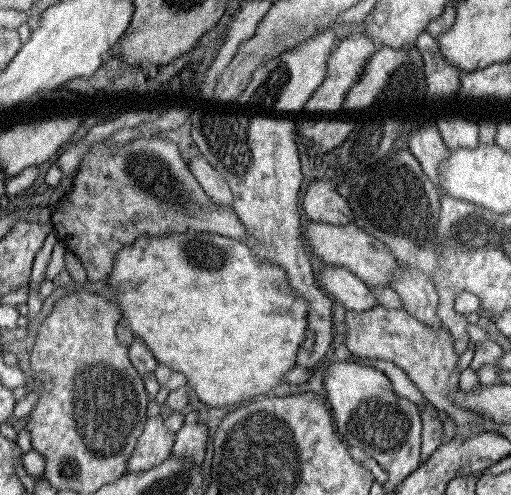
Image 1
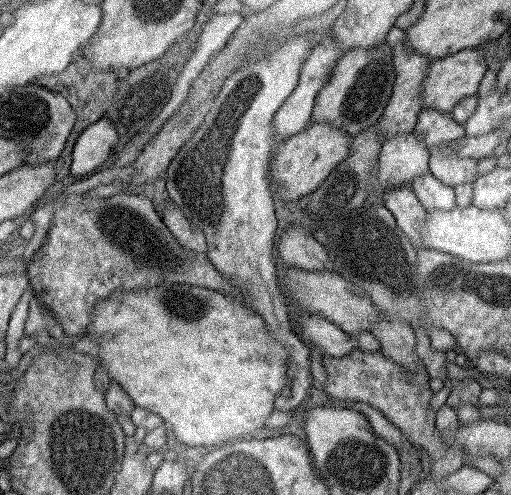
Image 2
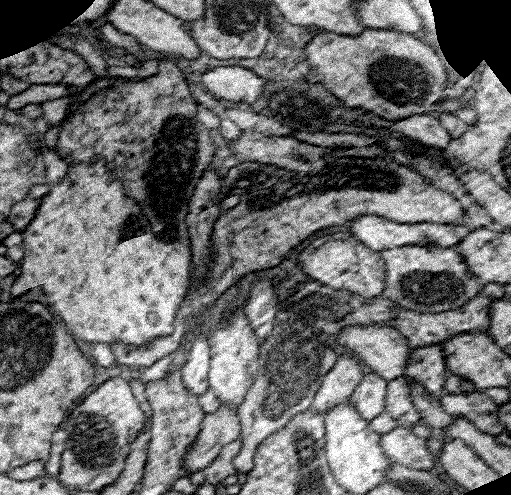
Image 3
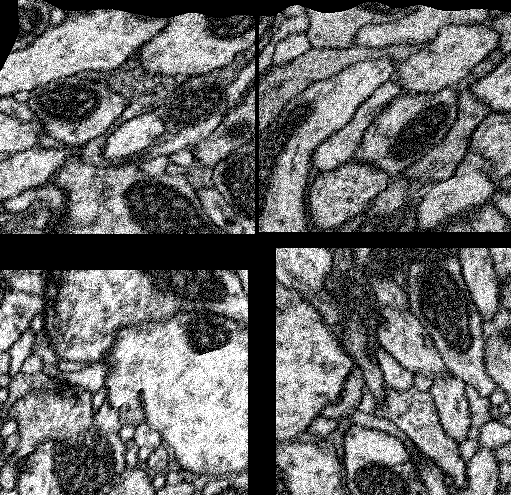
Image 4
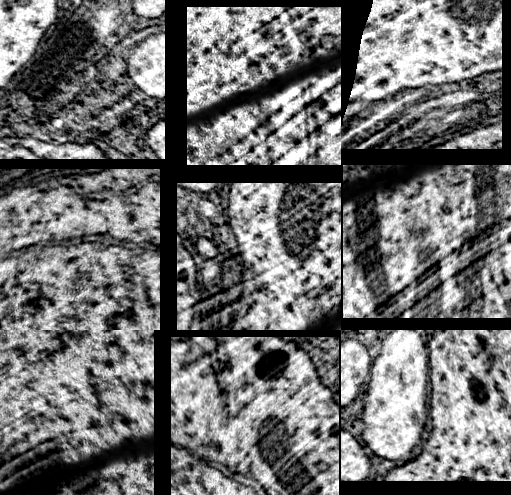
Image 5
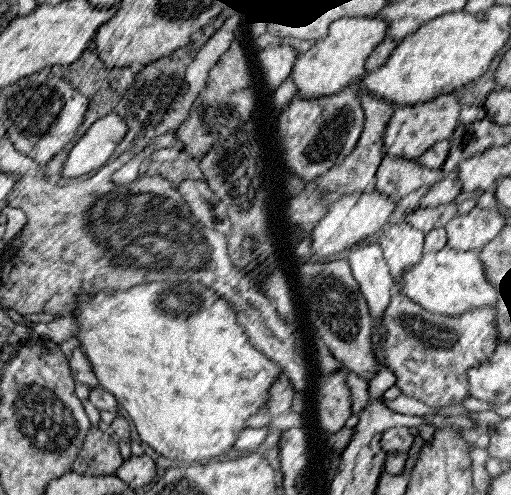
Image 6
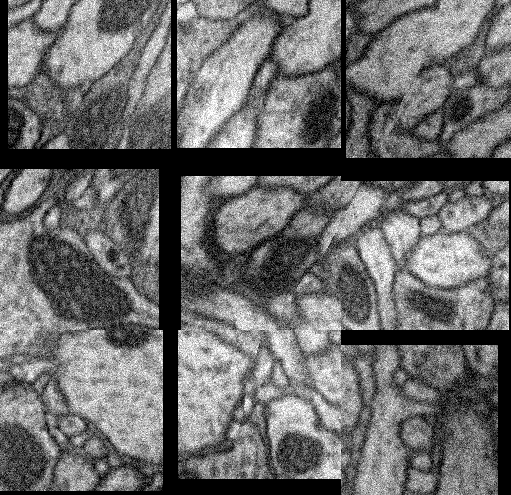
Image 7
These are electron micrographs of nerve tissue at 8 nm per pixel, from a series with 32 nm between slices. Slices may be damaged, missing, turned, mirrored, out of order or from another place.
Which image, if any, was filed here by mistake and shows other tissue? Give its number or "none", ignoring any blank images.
5

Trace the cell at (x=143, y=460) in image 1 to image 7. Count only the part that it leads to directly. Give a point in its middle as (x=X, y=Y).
(x=75, y=475)

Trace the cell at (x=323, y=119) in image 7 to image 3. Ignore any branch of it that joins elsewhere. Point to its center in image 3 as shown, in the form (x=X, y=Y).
(x=425, y=280)

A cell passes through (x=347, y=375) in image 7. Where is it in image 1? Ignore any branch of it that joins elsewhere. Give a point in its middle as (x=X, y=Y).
(x=419, y=294)

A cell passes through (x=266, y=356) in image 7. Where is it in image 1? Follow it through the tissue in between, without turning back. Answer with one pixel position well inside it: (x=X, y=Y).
(x=246, y=130)

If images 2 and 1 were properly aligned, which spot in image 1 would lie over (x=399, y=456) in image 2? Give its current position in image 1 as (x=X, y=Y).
(x=422, y=419)

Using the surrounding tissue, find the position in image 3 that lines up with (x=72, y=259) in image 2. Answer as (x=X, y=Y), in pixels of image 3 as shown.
(x=126, y=113)

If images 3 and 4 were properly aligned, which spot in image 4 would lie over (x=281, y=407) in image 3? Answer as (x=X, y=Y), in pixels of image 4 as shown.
(x=463, y=333)

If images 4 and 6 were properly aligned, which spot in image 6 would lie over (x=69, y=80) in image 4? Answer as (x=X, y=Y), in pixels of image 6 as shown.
(x=36, y=75)

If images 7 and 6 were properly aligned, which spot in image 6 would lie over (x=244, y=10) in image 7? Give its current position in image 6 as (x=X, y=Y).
(x=265, y=33)

